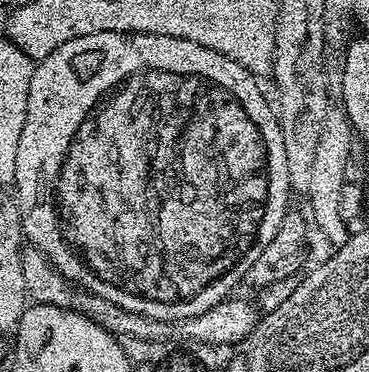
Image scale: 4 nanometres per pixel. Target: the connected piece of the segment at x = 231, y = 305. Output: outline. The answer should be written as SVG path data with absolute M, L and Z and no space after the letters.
M34 248L24 249L21 260L21 272L25 276L27 292L32 303L40 306L64 306L67 310L80 310L87 318L100 322L110 334L133 338L135 340L153 340L154 342L201 342L203 344L217 344L218 346L234 347L235 342L246 343L255 331L257 313L243 298L228 297L218 302L213 308L201 312L197 316L183 318L180 322L166 322L149 316L141 316L137 312L129 312L101 296L91 294L88 290L76 288L68 278L45 256L45 252Z

